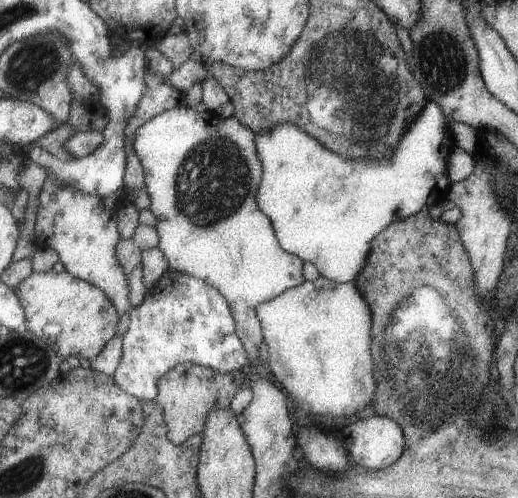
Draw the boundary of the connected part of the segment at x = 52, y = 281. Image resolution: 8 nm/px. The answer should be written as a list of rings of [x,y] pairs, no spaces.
[[[66,269],[59,273],[34,271],[16,291],[26,311],[25,329],[52,345],[65,359],[73,355],[93,361],[117,333],[120,313],[108,293]]]

